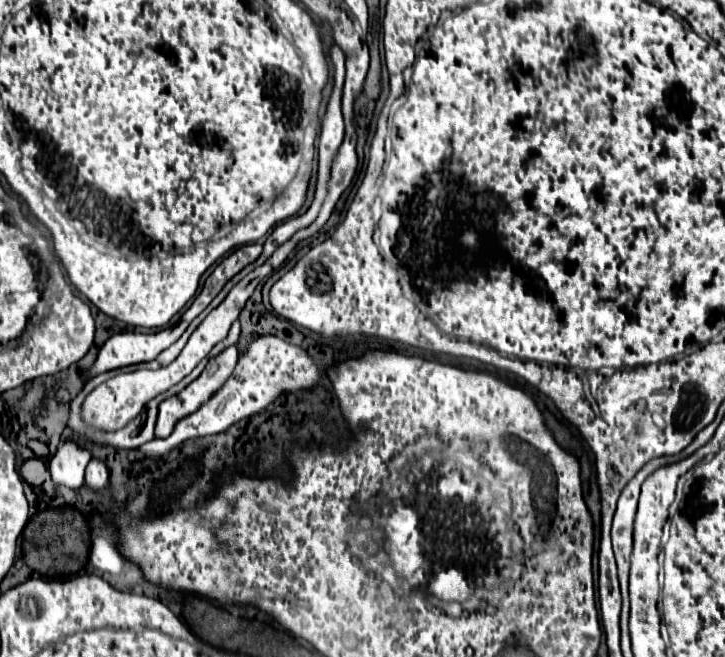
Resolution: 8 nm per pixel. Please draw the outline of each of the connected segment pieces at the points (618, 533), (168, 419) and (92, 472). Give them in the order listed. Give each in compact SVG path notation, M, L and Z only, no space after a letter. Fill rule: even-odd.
M653 460L649 462L633 480L631 484L625 486L625 492L619 496L615 518L613 518L613 528L611 528L611 540L613 540L613 552L619 568L619 582L621 582L621 594L623 602L627 604L627 582L629 582L629 554L631 554L631 544L633 544L633 516L637 510L637 500L639 500L639 488L645 482L647 476L651 476L657 468L665 466L669 460Z
M229 346L217 358L209 360L205 370L197 380L193 380L187 388L183 388L179 394L163 400L159 404L159 416L155 424L155 438L165 438L171 434L173 424L181 420L181 416L187 416L189 412L195 412L221 384L229 378L229 372L233 372L237 364L237 348Z
M91 460L89 466L87 466L87 472L85 472L85 484L95 490L95 492L105 492L107 488L111 488L111 482L109 482L109 472L107 472L107 466L101 462L101 460Z

